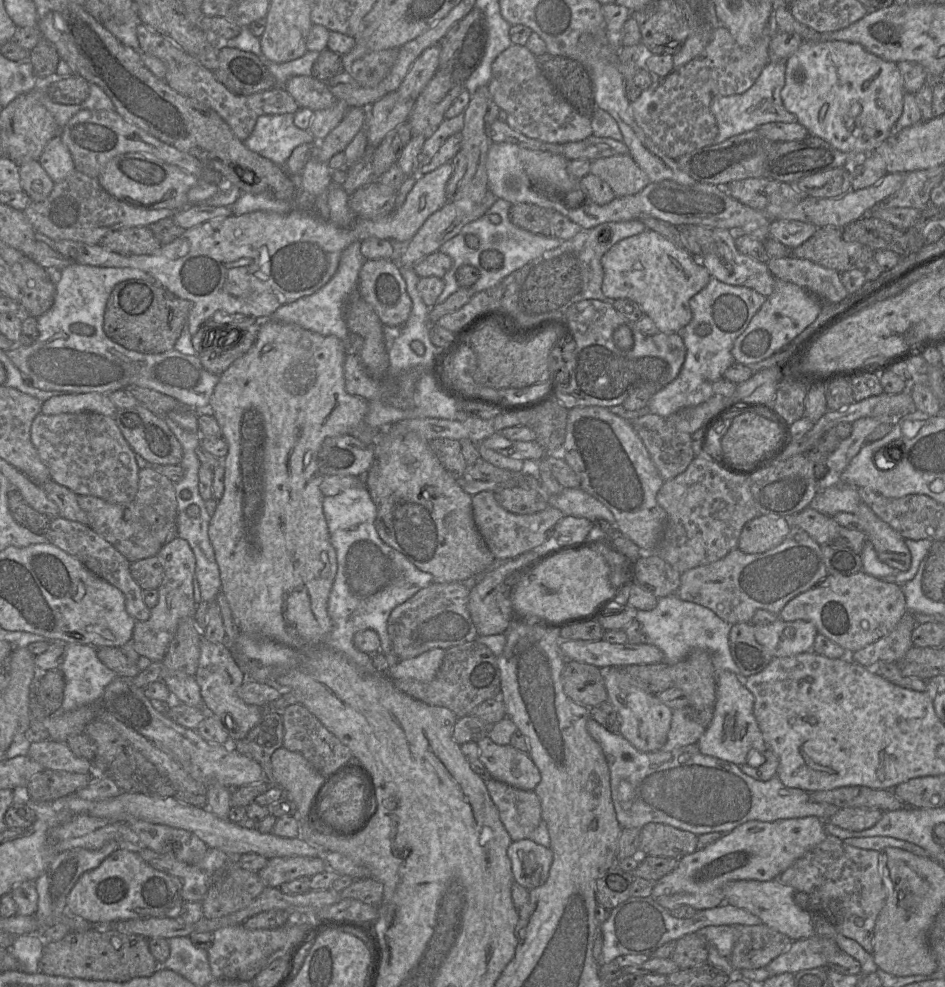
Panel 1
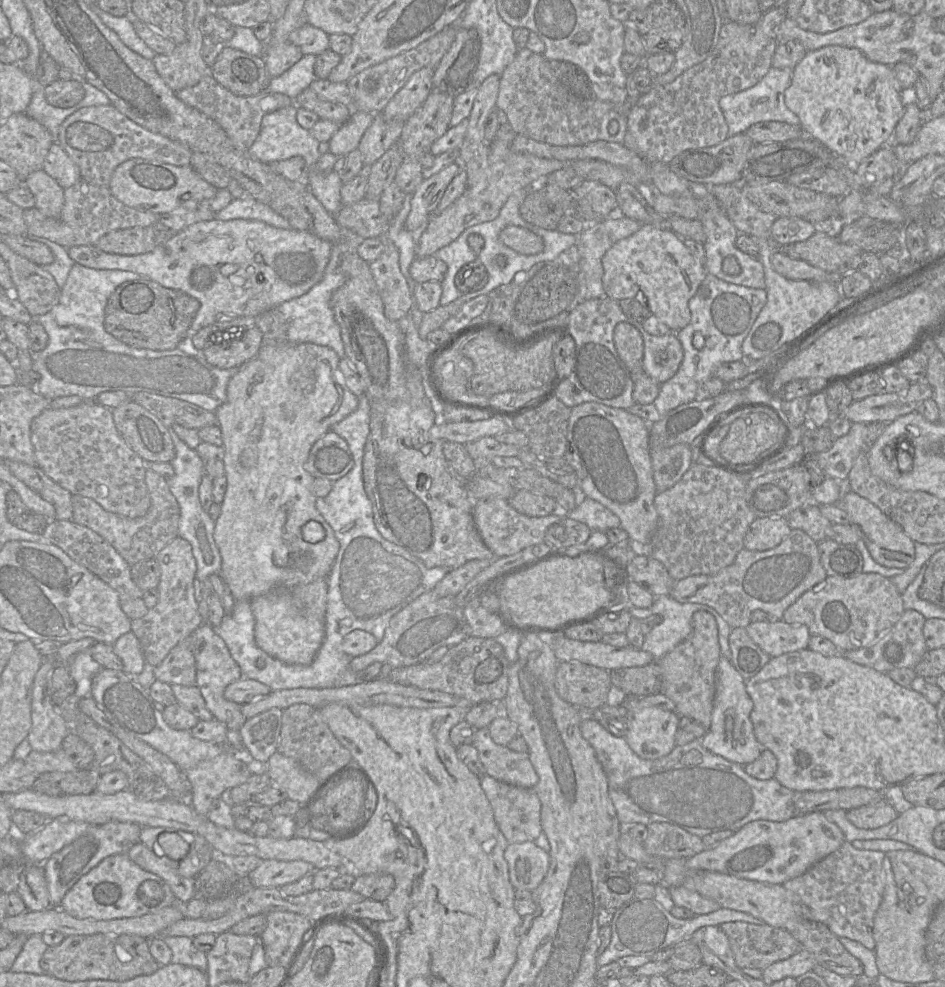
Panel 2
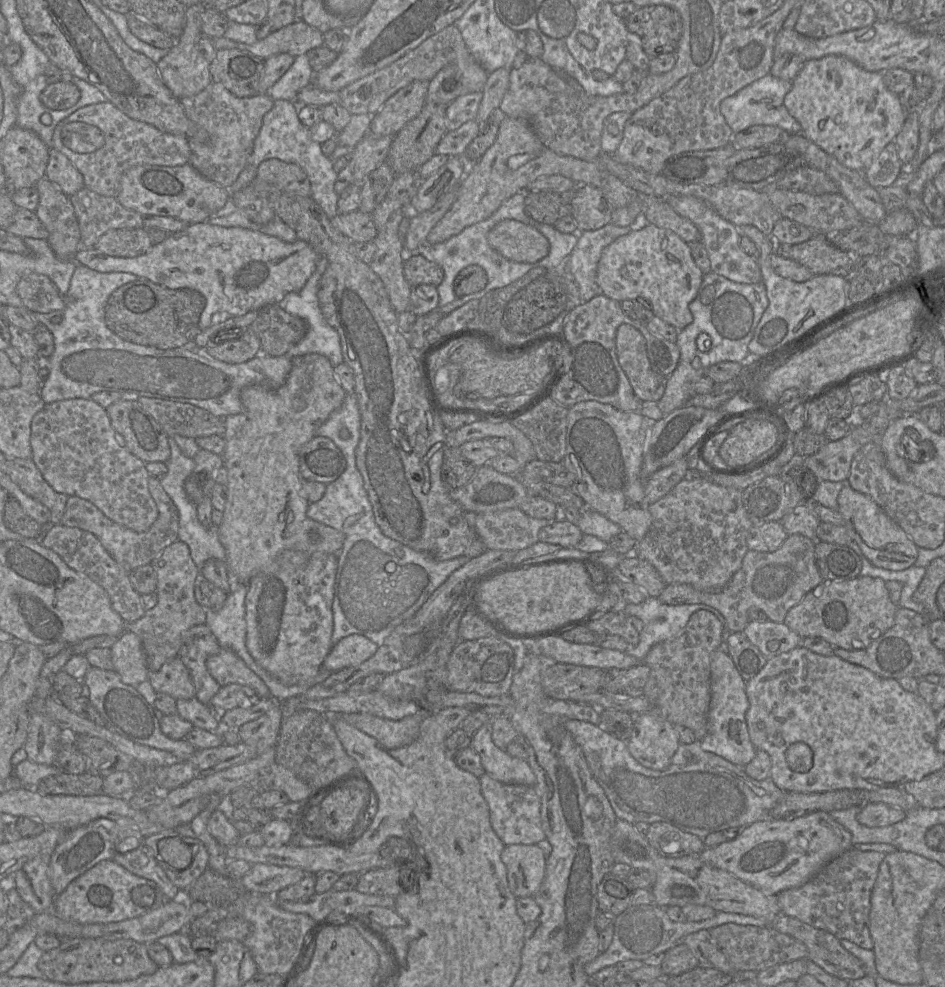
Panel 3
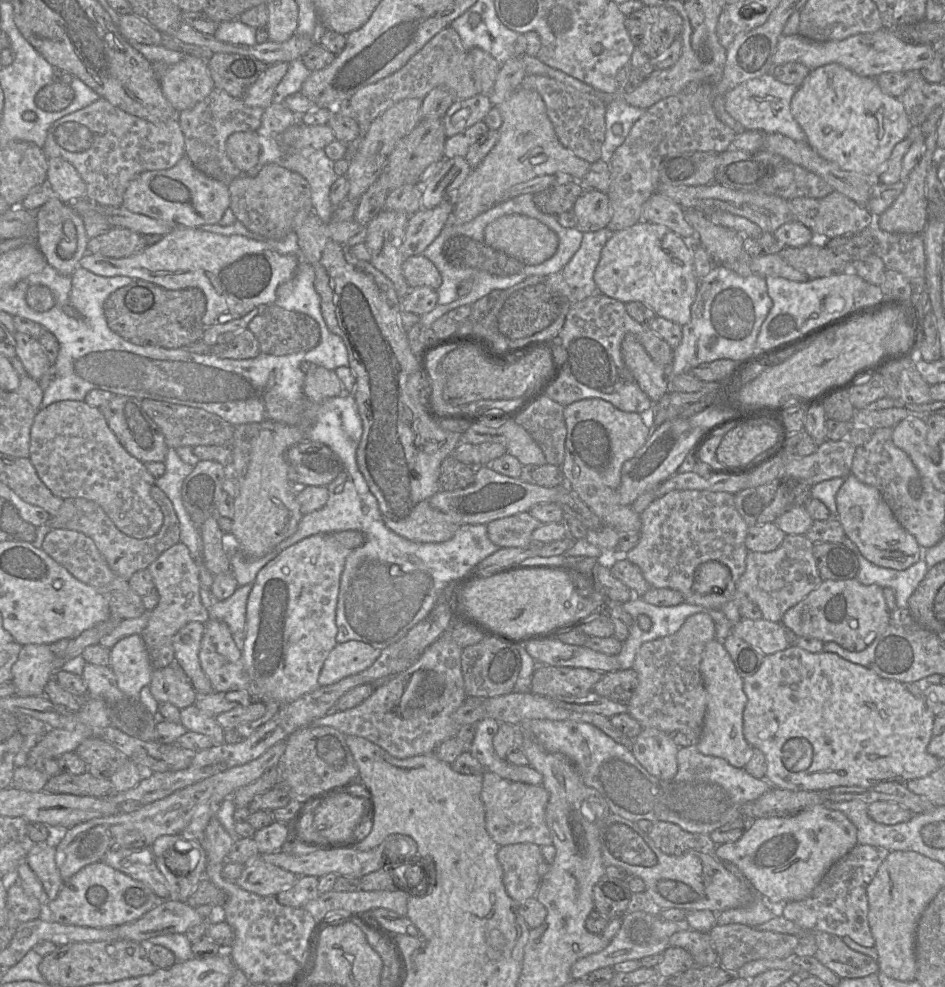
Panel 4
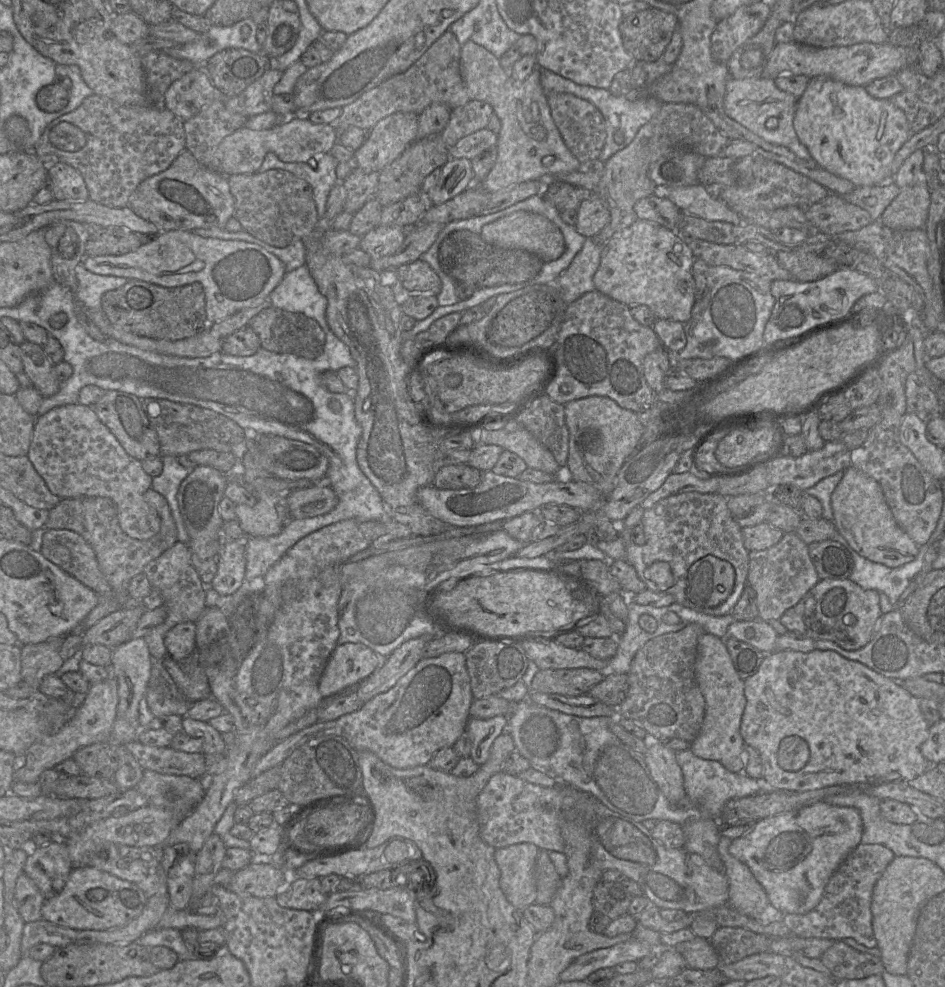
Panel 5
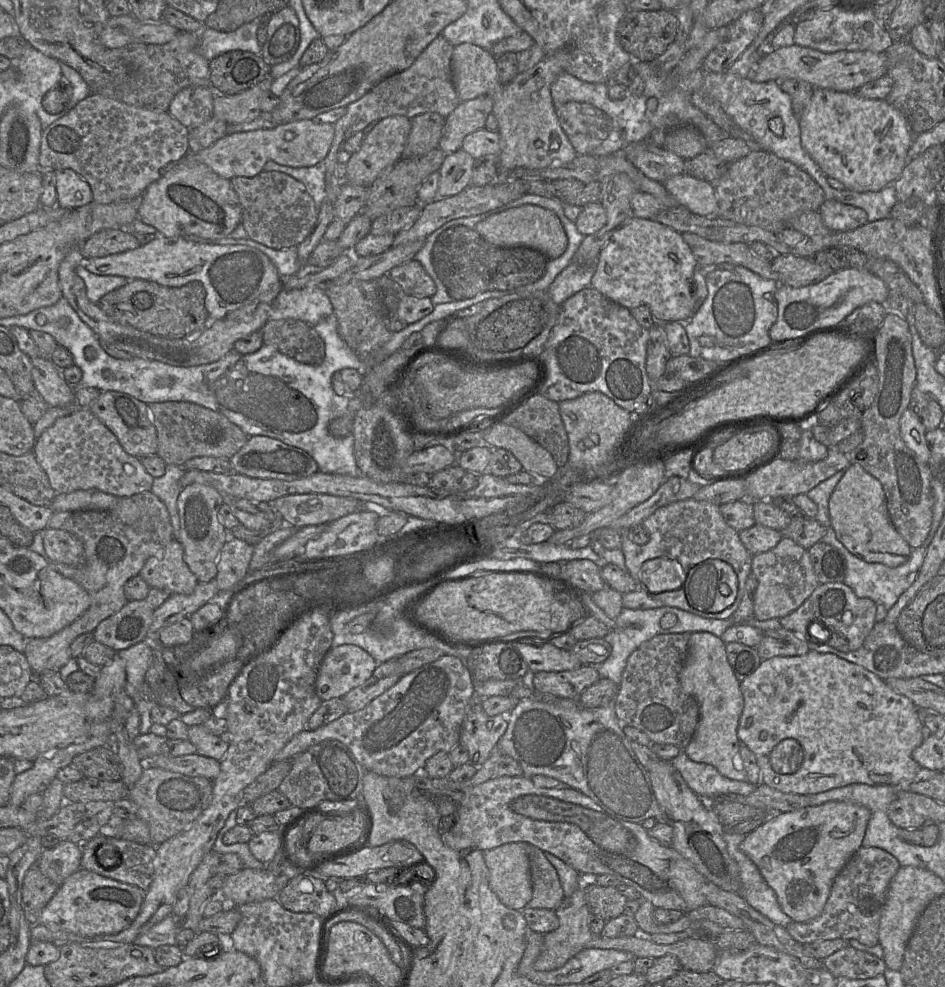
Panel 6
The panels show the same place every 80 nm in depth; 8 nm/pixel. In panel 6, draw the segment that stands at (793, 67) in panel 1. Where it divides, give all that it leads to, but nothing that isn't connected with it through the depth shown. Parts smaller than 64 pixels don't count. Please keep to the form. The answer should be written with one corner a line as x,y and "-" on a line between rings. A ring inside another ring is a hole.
814,88
811,99
798,117
801,145
827,177
843,183
855,192
875,192
893,184
907,164
907,152
913,141
905,115
886,99
869,99
856,92
838,92

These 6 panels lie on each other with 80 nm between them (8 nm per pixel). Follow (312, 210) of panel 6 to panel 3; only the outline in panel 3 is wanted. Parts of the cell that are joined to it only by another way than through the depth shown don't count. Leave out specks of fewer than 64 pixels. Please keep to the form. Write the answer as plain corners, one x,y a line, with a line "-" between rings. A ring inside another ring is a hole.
272,158
263,161
257,169
255,179
242,190
231,193
230,198
237,210
242,212
250,221
267,224
276,216
273,205
281,192
288,195
310,197
310,181
307,174
298,165

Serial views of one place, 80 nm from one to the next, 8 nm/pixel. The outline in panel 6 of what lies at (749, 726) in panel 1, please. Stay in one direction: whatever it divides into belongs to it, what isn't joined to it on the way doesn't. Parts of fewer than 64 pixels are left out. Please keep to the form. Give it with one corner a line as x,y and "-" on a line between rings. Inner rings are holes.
693,632
688,642
688,653
679,674
682,690
692,696
700,708
700,719
694,736
684,749
695,762
714,766
723,776
748,781
739,761
741,741
737,730
744,708
740,681
730,666
723,640
710,632

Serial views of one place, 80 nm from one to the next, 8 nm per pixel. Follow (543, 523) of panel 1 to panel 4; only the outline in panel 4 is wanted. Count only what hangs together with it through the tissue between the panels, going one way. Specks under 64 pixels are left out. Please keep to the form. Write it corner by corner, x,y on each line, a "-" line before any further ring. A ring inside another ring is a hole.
528,512
500,518
489,522
489,539
500,548
528,547
533,544
533,531
543,525

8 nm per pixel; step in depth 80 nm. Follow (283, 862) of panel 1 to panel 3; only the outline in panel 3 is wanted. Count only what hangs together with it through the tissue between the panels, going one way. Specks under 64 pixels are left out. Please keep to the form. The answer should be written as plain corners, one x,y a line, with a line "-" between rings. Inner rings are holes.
256,863
241,878
241,882
247,891
276,895
280,890
301,881
305,875
300,868

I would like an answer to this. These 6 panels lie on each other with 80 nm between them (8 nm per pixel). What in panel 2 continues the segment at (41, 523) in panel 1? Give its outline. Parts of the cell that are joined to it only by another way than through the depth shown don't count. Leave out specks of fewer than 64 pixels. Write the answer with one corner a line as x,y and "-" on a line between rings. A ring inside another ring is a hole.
14,489
6,495
6,514
11,524
33,534
42,535
51,521
29,509

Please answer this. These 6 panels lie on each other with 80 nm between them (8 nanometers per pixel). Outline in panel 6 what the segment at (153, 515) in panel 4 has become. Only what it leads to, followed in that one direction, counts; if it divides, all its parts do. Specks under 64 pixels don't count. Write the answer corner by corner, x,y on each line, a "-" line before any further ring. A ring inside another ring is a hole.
73,408
69,414
59,417
36,439
33,454
56,493
96,489
125,498
150,491
153,484
154,478
145,470
141,460
128,454
117,437
88,408

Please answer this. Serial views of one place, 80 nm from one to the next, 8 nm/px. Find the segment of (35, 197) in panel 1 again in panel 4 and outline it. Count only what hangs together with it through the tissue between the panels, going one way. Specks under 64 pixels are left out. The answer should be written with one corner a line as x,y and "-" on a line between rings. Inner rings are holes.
52,195
45,204
37,209
34,216
34,242
44,255
47,263
59,274
72,276
79,266
81,258
88,253
89,238
81,216
69,204
62,202
55,195

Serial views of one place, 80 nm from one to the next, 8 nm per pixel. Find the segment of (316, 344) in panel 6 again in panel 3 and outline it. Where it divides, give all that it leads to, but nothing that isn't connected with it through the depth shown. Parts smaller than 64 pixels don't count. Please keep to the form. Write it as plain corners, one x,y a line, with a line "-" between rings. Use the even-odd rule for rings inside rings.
271,304
257,311
250,328
260,340
260,353
282,356
305,337
309,326
306,320

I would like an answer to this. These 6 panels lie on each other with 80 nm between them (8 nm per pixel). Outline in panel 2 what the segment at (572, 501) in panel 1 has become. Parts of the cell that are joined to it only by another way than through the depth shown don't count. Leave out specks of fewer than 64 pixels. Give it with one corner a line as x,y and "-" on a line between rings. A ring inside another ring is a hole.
579,492
577,506
565,517
586,524
591,531
605,533
608,529
620,527
620,520
612,511
593,499
579,496

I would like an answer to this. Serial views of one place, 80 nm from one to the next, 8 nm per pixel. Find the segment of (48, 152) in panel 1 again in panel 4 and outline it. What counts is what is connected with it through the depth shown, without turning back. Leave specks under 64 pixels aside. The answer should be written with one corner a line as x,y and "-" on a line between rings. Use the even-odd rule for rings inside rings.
62,158
48,159
47,184
64,203
86,197
86,184
77,170

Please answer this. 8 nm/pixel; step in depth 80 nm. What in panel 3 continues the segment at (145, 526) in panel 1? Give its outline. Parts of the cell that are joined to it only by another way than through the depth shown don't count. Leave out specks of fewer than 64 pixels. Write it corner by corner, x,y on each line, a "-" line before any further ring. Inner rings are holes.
150,475
148,486
158,508
158,517
145,532
139,533
112,521
93,503
78,496
68,497
60,524
94,534
115,561
128,572
150,564
162,550
178,540
179,514
174,502
162,487
160,478

